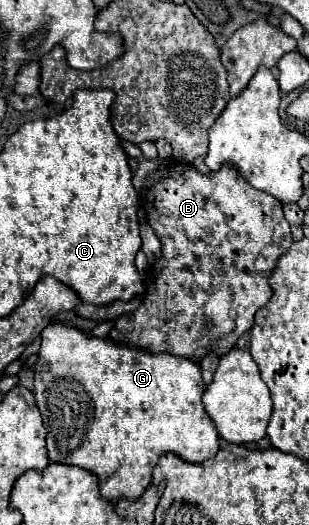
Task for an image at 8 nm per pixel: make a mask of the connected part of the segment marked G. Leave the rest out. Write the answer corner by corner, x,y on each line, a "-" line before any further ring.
60,321
50,323
42,331
40,345
58,345
58,351
56,347
44,347
44,351
38,353
34,367
34,397
48,431
48,457
52,463
68,463
92,471
100,479
102,497
108,501
140,497
152,481
158,457
166,451
172,451
190,463
212,459
218,453
220,435
202,405
206,385
196,361
170,353
150,353
128,343
92,337

